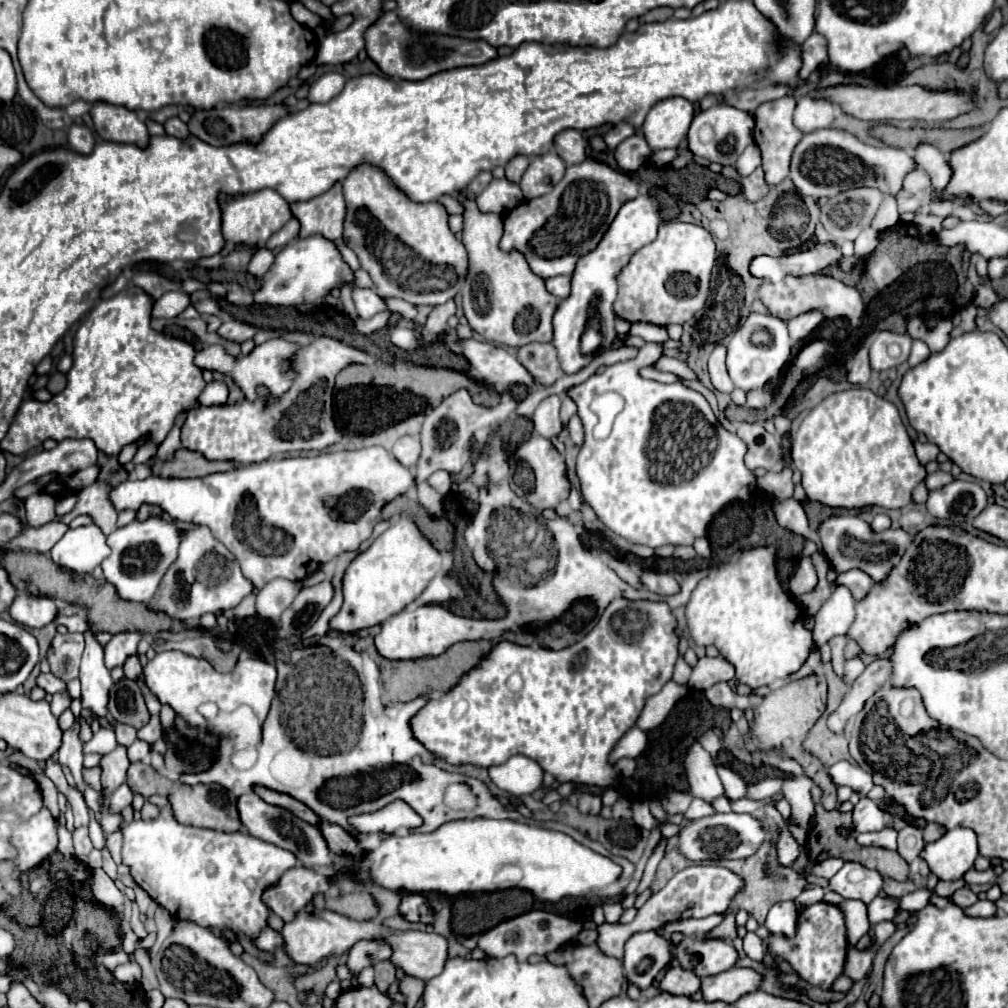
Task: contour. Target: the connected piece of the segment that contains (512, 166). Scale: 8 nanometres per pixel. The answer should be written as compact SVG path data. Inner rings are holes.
M516 155L514 159L510 159L510 163L506 165L506 177L514 183L518 183L522 179L522 173L526 171L526 165L530 163L530 157L526 155Z

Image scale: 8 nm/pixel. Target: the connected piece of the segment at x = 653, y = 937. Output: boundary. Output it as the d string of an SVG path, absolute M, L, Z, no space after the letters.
M656 931L636 933L626 941L624 951L624 975L628 985L636 985L640 991L648 989L660 971L670 961L670 941Z

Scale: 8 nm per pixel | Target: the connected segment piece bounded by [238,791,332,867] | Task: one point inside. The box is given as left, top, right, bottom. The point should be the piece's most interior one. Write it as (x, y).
(273, 824)

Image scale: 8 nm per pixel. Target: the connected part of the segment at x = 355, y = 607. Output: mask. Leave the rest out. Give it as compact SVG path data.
M400 519L398 523L390 525L364 553L360 553L350 567L346 569L342 577L342 593L344 593L344 603L340 613L330 621L330 627L342 633L354 633L360 629L368 629L378 625L380 621L386 621L394 613L400 613L408 603L412 603L420 593L428 587L428 583L438 575L442 567L442 557L440 553L432 547L430 541L424 539L424 535L418 531L412 519Z

